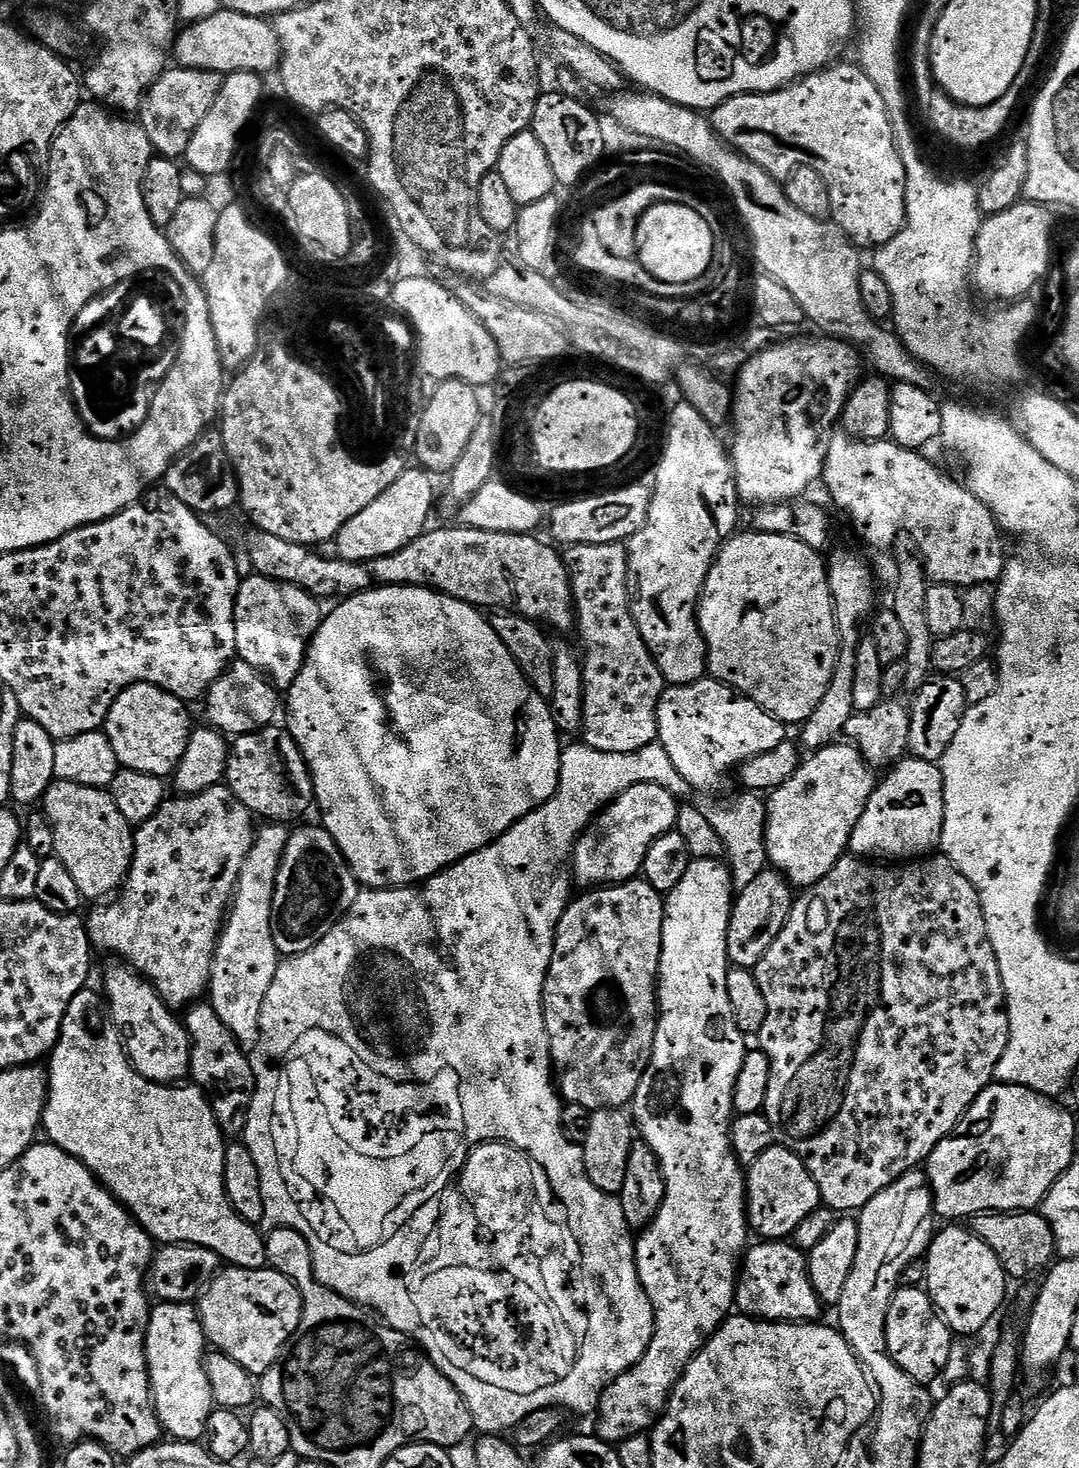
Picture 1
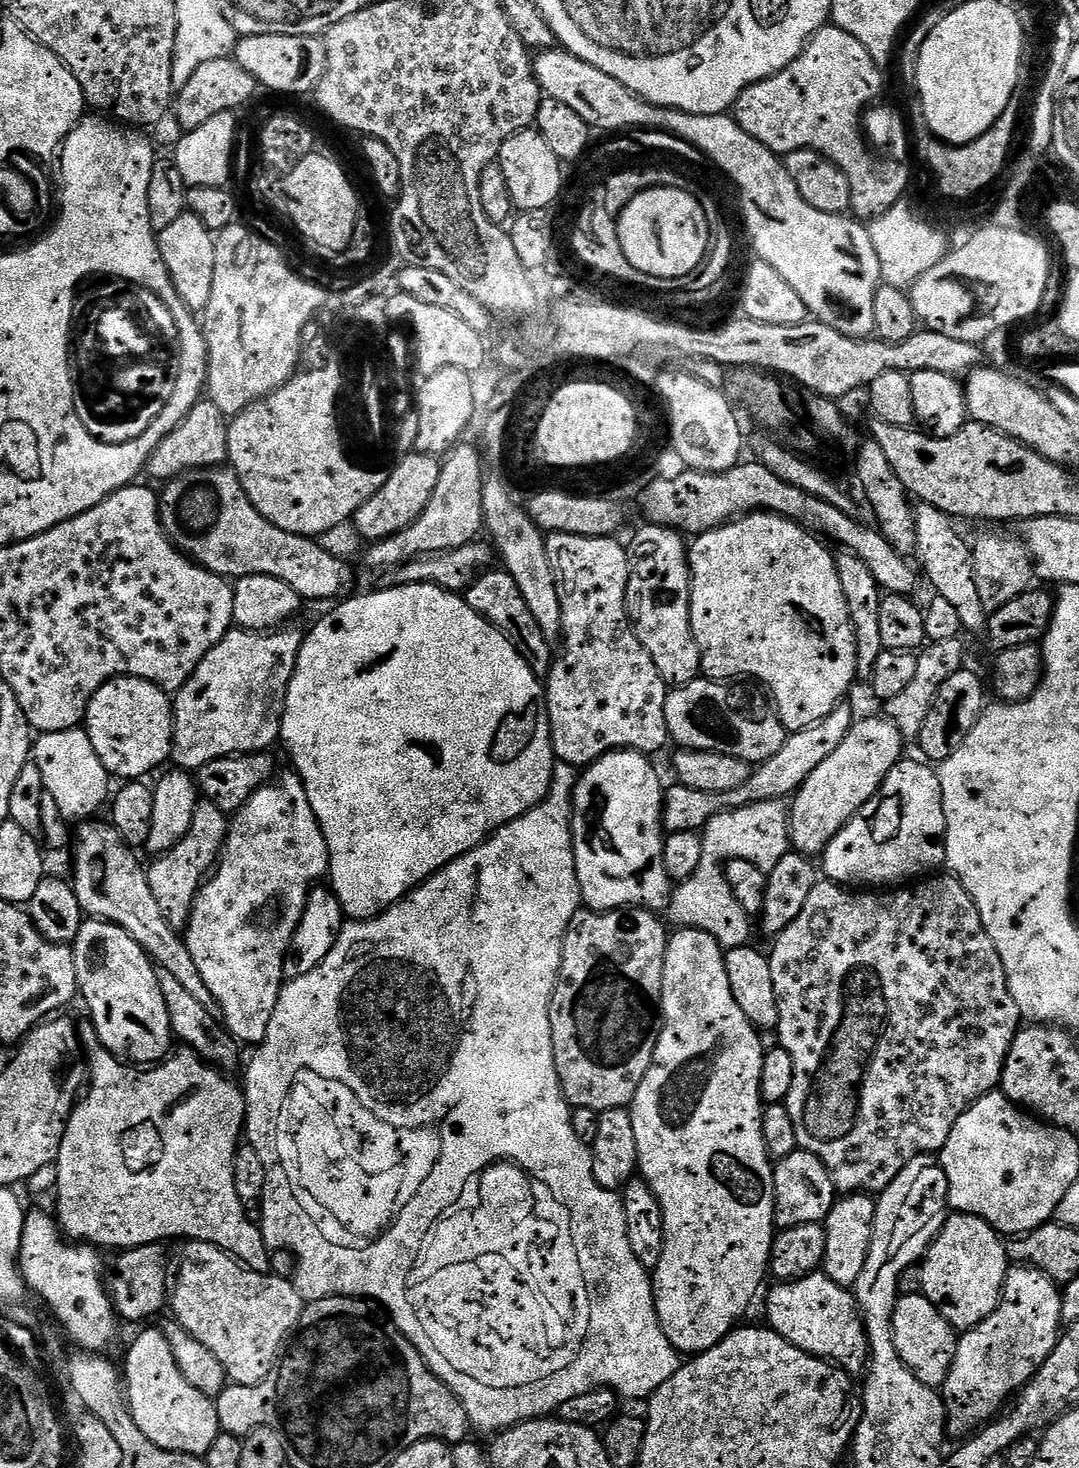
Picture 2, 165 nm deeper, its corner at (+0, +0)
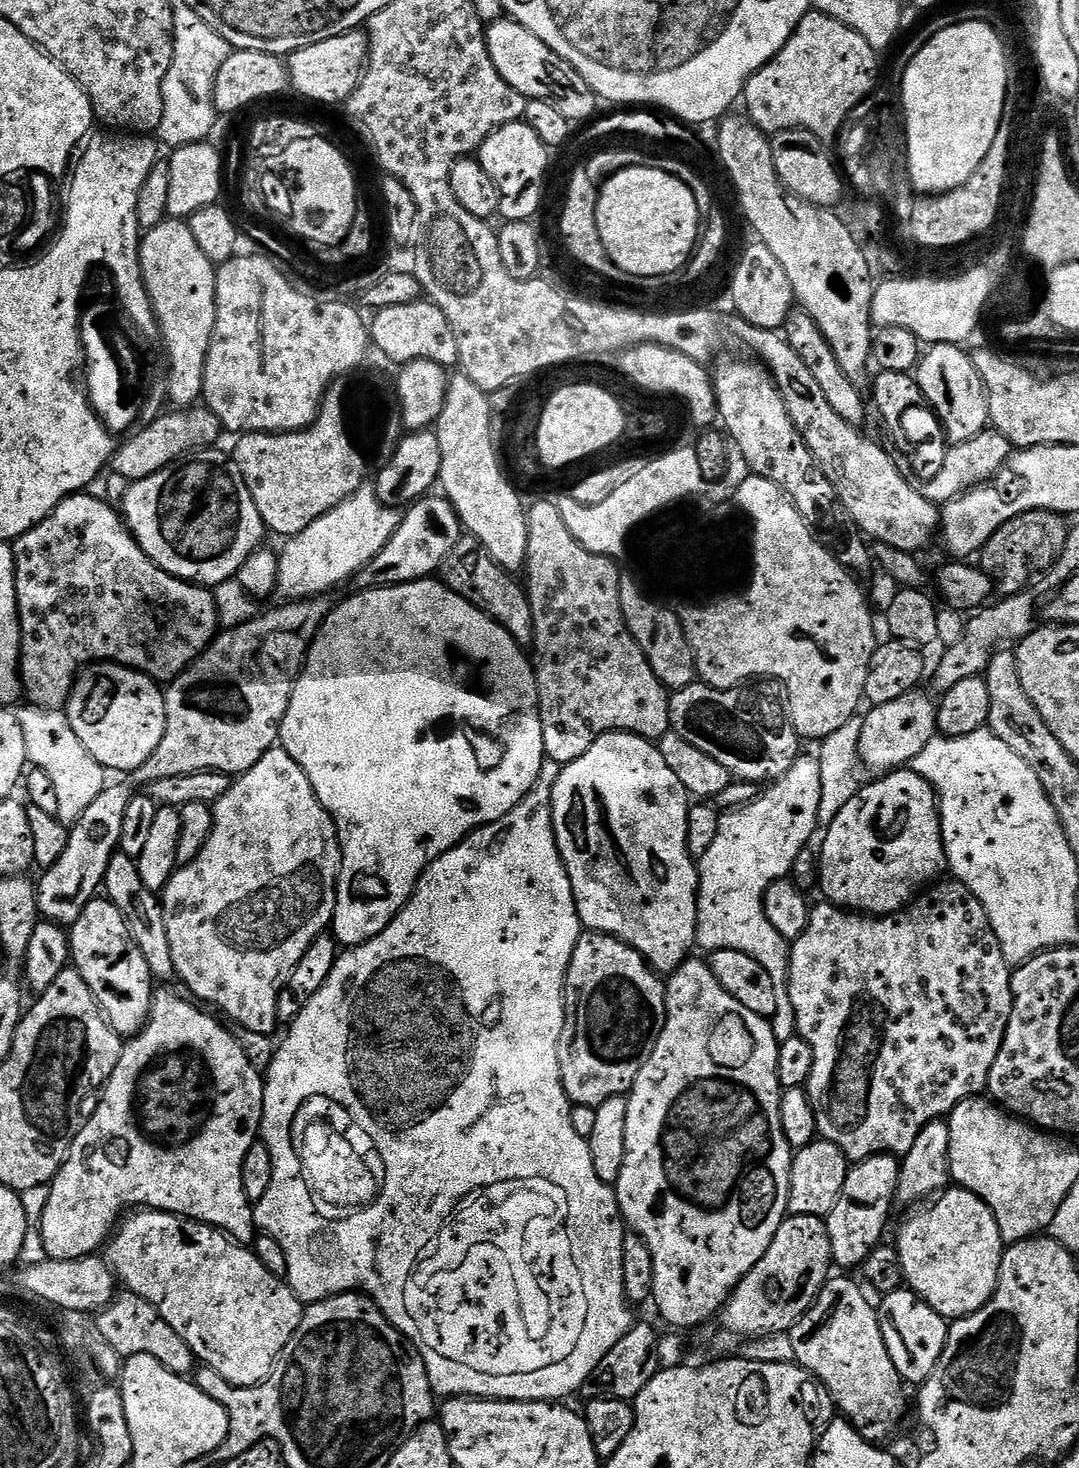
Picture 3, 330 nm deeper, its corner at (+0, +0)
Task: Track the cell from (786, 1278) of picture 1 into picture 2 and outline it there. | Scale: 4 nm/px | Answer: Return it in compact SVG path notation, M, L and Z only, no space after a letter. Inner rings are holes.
M817 1270L793 1280L773 1283L773 1288L768 1292L768 1320L773 1332L777 1332L783 1340L789 1340L794 1346L801 1348L803 1352L808 1352L812 1356L819 1356L841 1368L849 1374L863 1373L868 1363L868 1335L864 1333L864 1320L860 1316L860 1307L856 1304L856 1297L849 1289L843 1288L838 1282L834 1282L830 1277L825 1276L823 1271Z

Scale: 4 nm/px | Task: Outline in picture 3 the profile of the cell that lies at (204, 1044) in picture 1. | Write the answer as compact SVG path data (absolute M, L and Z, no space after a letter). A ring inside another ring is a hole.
M117 851L116 855L110 858L110 866L106 866L102 888L106 899L118 906L118 914L122 914L130 930L130 938L134 938L134 946L142 950L142 958L146 958L146 966L150 966L153 981L175 981L177 975L174 970L174 957L170 951L170 937L166 934L164 906L161 897L150 891L146 882L142 882L142 874L138 874L135 859L127 856L125 852Z

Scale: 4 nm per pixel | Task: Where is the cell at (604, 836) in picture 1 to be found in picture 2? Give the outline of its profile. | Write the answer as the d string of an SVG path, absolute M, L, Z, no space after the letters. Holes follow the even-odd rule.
M842 702L834 710L830 710L830 714L826 714L826 718L814 722L814 726L806 726L802 730L785 735L782 750L778 750L778 754L774 754L755 770L749 771L746 782L742 786L738 786L738 790L703 792L679 782L673 783L673 788L669 787L664 793L665 829L668 832L700 832L708 825L710 818L714 818L720 812L729 812L732 808L741 808L766 800L784 800L791 797L806 782L806 778L810 778L810 774L814 774L814 770L818 770L818 766L822 766L822 762L826 762L826 758L830 758L830 754L834 754L834 750L838 750L838 746L842 746L842 738L846 738L846 734L850 734L853 723L854 715L852 716L851 706L848 705L848 702Z

